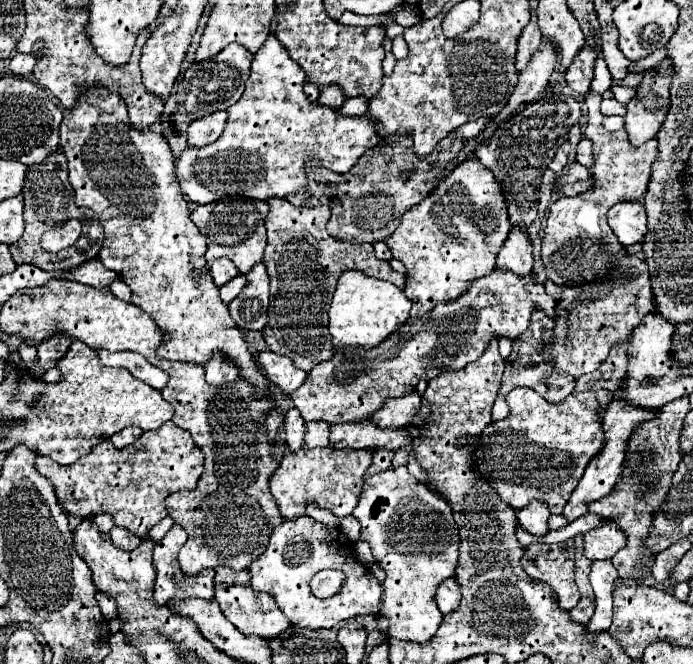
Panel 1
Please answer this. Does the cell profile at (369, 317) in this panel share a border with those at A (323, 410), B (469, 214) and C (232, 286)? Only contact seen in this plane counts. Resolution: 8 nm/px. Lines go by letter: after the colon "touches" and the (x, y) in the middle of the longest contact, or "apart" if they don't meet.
A: touches (373, 346)
B: touches (409, 300)
C: apart

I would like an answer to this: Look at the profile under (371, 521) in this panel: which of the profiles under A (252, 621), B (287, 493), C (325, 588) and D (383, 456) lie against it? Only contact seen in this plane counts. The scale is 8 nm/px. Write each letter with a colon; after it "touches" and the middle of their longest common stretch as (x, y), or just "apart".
A: apart
B: touches (359, 497)
C: apart
D: touches (377, 473)

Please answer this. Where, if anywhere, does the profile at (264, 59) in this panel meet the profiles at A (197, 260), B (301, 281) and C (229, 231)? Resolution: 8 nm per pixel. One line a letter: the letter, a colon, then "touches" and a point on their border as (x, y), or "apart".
A: touches (179, 183)
B: touches (276, 196)
C: touches (233, 195)

